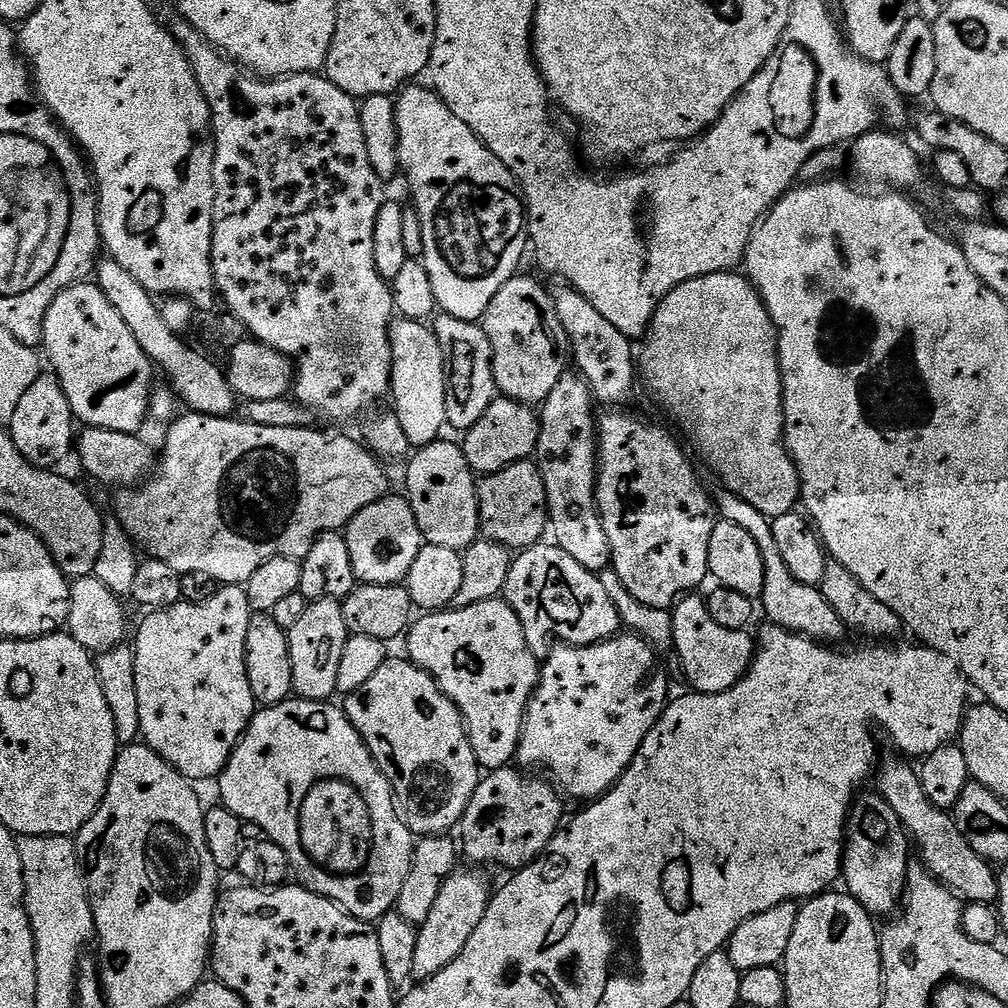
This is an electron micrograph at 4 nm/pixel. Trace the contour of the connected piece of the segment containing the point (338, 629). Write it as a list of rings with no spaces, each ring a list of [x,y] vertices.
[[[313,600],[302,619],[287,629],[290,666],[292,667],[292,691],[302,700],[329,699],[336,692],[338,665],[342,662],[342,650],[346,650],[349,630],[346,618],[342,618],[342,603],[338,600]]]

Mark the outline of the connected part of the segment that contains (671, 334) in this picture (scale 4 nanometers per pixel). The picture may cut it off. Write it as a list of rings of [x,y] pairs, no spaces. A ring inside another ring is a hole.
[[[739,271],[719,272],[718,274],[706,274],[694,278],[685,284],[679,284],[658,306],[654,318],[650,322],[646,335],[643,337],[644,353],[638,356],[638,376],[648,387],[648,392],[676,419],[676,424],[688,435],[688,440],[700,451],[700,456],[712,467],[714,475],[720,479],[723,487],[729,488],[742,502],[750,502],[754,510],[762,515],[775,518],[793,511],[800,500],[800,475],[796,464],[792,461],[792,455],[784,445],[784,391],[782,390],[782,378],[780,377],[780,355],[778,354],[778,342],[776,341],[776,328],[768,317],[768,311],[760,301],[756,293],[756,287],[752,285],[747,275]]]

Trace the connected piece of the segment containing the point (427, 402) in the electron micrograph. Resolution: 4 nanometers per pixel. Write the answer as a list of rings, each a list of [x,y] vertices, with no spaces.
[[[396,318],[392,321],[390,334],[390,350],[392,351],[392,386],[390,400],[393,400],[394,411],[398,422],[402,424],[403,433],[412,446],[433,444],[441,439],[445,431],[448,419],[446,418],[446,382],[448,373],[444,371],[444,355],[442,346],[438,346],[438,338],[435,331],[427,323],[418,320],[405,320]]]

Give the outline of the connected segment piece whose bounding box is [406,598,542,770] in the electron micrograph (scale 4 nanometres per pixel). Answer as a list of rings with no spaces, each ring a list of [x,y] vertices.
[[[497,598],[486,602],[474,602],[474,606],[421,615],[409,627],[406,633],[407,640],[407,659],[435,678],[436,684],[444,691],[446,698],[450,698],[450,702],[463,716],[468,741],[481,769],[509,767],[516,754],[516,743],[520,740],[524,711],[528,709],[528,700],[540,678],[542,664],[530,650],[522,624],[518,622],[518,614],[514,614],[508,601]]]

